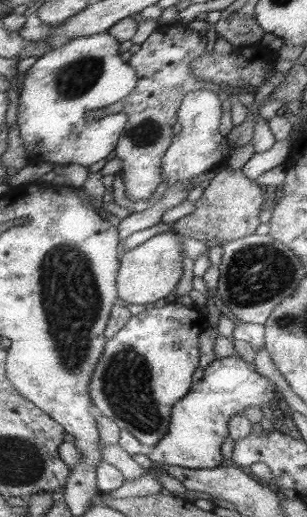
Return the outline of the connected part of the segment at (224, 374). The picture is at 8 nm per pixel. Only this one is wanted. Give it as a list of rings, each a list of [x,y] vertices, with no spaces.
[[[233,355],[225,358],[216,358],[206,370],[204,376],[184,398],[182,398],[172,409],[172,421],[169,425],[169,433],[161,439],[148,455],[152,462],[160,465],[177,465],[186,469],[214,469],[222,463],[222,445],[228,437],[228,421],[233,415],[243,413],[247,407],[262,407],[264,404],[269,407],[276,407],[277,395],[275,387],[266,377],[262,377],[256,370],[255,365],[249,364],[241,357]]]

